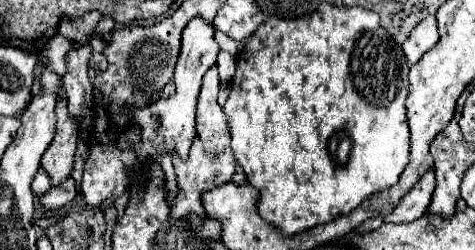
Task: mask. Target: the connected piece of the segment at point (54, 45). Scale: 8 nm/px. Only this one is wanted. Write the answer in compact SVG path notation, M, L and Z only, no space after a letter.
M55 34L55 36L47 42L47 46L45 46L45 50L43 50L43 56L47 58L47 64L49 64L59 76L65 76L65 72L67 72L67 62L65 62L65 58L67 58L67 52L69 52L73 46L75 46L73 40L67 40L65 36Z

